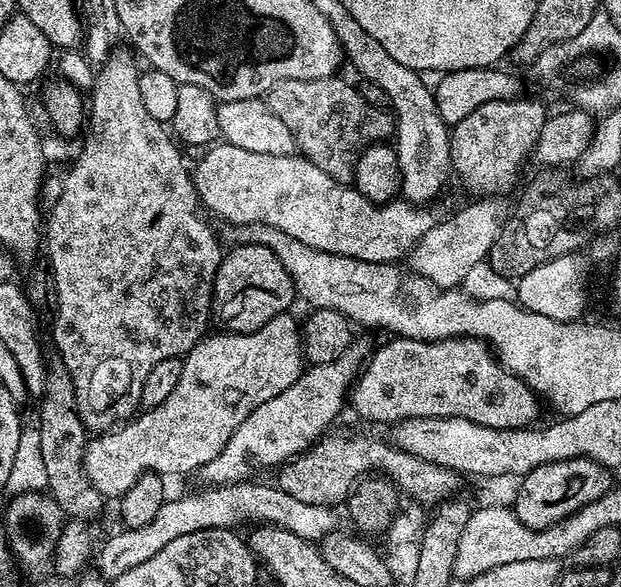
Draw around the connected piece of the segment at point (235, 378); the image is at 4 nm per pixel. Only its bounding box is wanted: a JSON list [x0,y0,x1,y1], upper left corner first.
[82,312,303,498]

